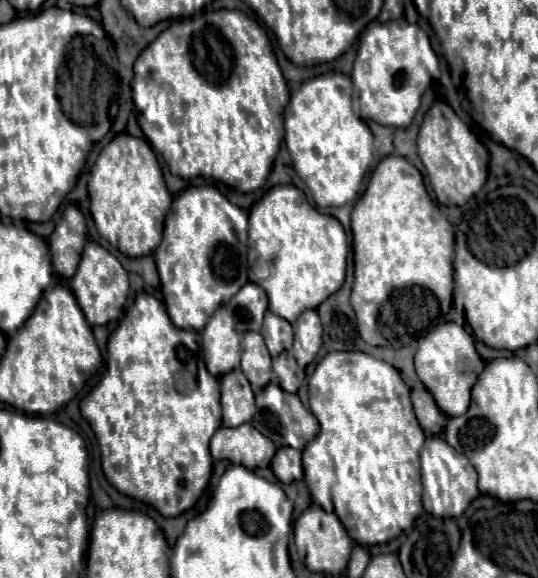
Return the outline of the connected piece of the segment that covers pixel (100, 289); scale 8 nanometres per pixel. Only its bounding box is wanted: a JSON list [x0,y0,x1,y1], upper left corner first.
[70,242,130,326]

